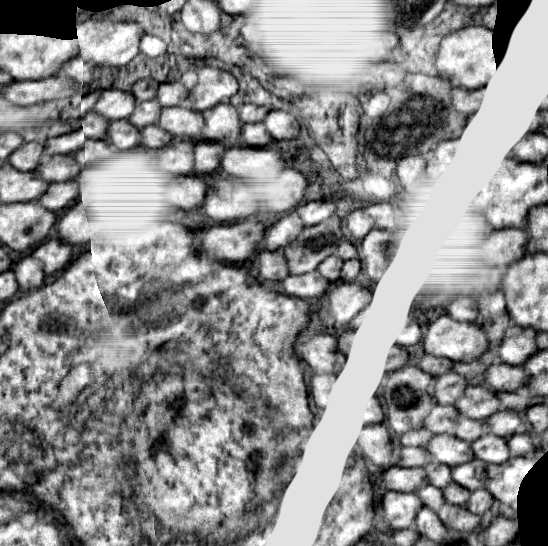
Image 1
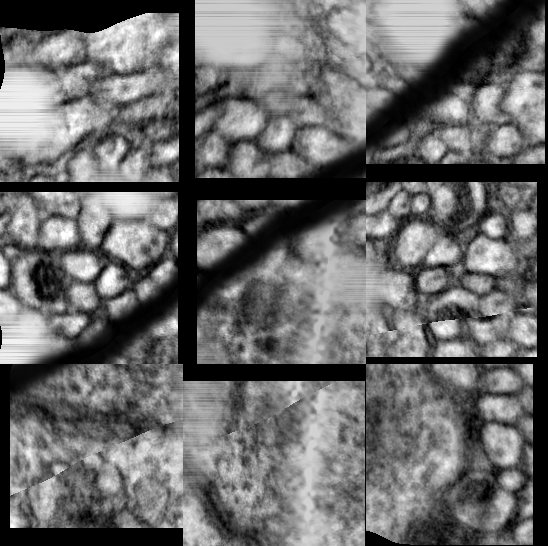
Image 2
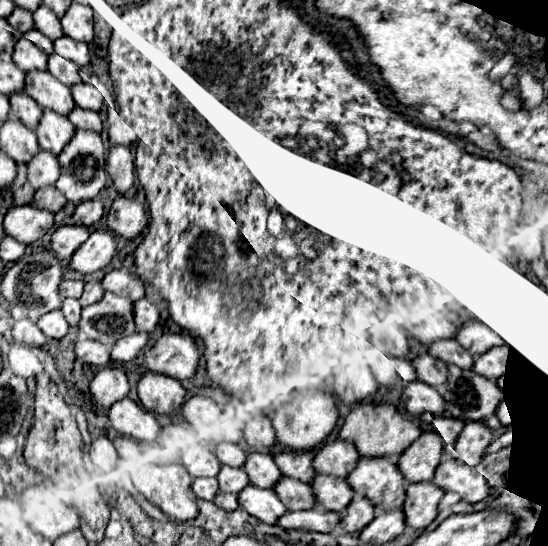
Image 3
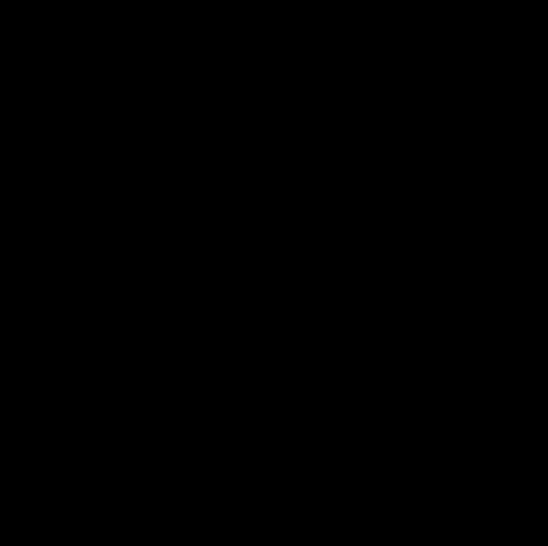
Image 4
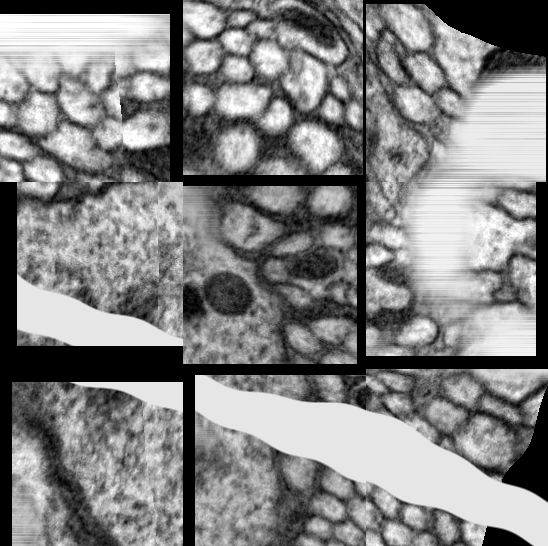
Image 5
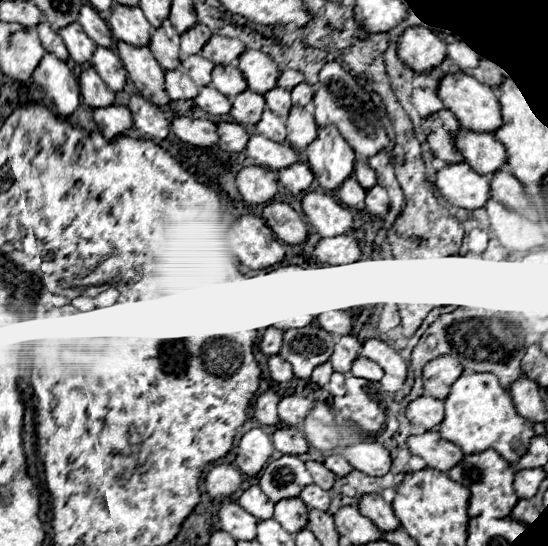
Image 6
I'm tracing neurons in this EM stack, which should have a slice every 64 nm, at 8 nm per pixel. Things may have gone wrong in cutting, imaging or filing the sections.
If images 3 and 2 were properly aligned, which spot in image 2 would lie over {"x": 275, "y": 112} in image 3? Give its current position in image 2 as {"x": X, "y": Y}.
{"x": 274, "y": 429}

